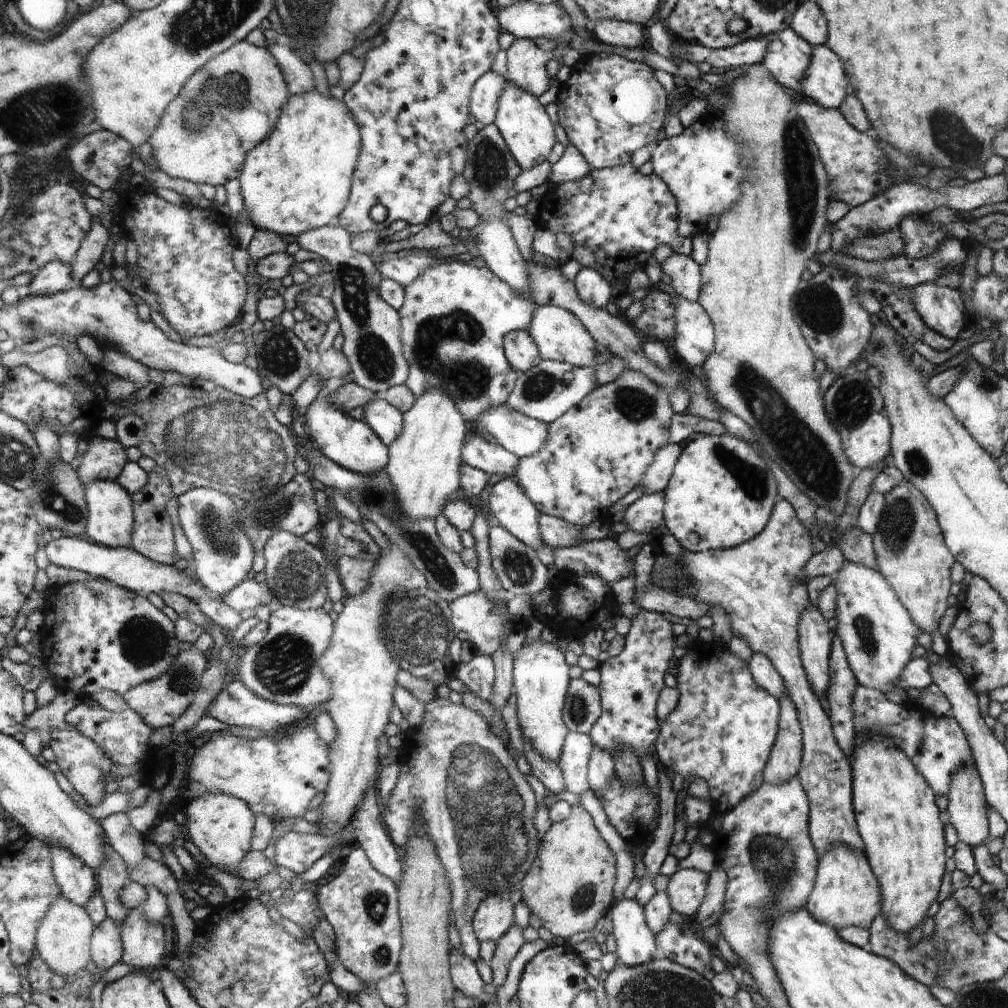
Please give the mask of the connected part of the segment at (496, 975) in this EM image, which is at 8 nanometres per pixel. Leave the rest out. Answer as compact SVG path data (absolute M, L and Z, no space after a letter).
M510 926L510 930L497 941L495 952L488 962L493 972L491 983L496 990L504 984L506 974L508 974L508 966L525 941L524 932L518 926Z

